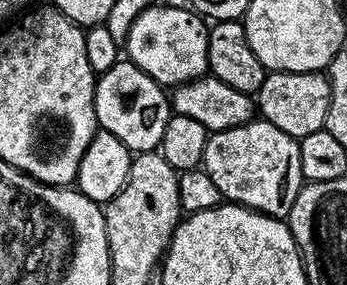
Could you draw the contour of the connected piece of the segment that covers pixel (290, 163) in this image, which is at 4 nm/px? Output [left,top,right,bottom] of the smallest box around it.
[202,119,305,218]

